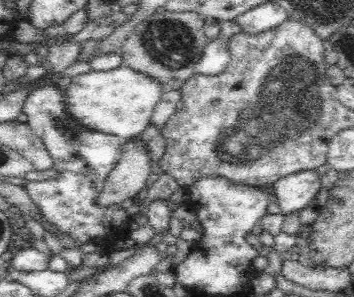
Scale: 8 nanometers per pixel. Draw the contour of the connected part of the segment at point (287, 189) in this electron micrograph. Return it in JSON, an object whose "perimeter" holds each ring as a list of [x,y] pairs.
{"perimeter":[[[316,170],[288,174],[288,177],[280,178],[273,188],[280,212],[283,215],[290,214],[306,208],[315,199],[321,189],[321,176]]]}

